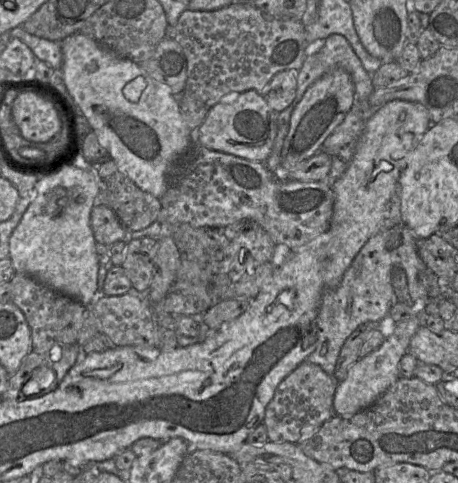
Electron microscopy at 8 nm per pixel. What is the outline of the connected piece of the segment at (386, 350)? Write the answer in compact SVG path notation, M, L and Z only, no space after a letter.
M416 314L406 321L397 323L394 333L385 338L379 348L359 358L349 367L344 379L339 381L334 394L335 415L352 416L370 406L400 378L399 362L408 352L410 341L419 327L419 318Z

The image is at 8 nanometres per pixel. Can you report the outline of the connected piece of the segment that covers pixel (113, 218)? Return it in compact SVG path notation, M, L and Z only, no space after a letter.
M96 203L92 208L91 227L98 243L112 245L127 238L127 229L114 211L100 203Z

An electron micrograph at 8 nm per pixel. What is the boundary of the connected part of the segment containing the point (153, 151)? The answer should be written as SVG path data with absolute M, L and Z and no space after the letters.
M77 32L72 34L60 42L62 51L62 66L60 68L65 86L68 93L73 98L75 104L81 109L83 115L89 122L92 132L94 132L100 144L107 149L110 158L114 160L118 169L130 178L142 190L161 198L169 187L168 177L176 160L187 153L190 149L192 140L192 131L186 124L179 105L178 97L174 96L168 85L151 77L139 63L125 57L121 57L107 48L100 45L91 37Z

